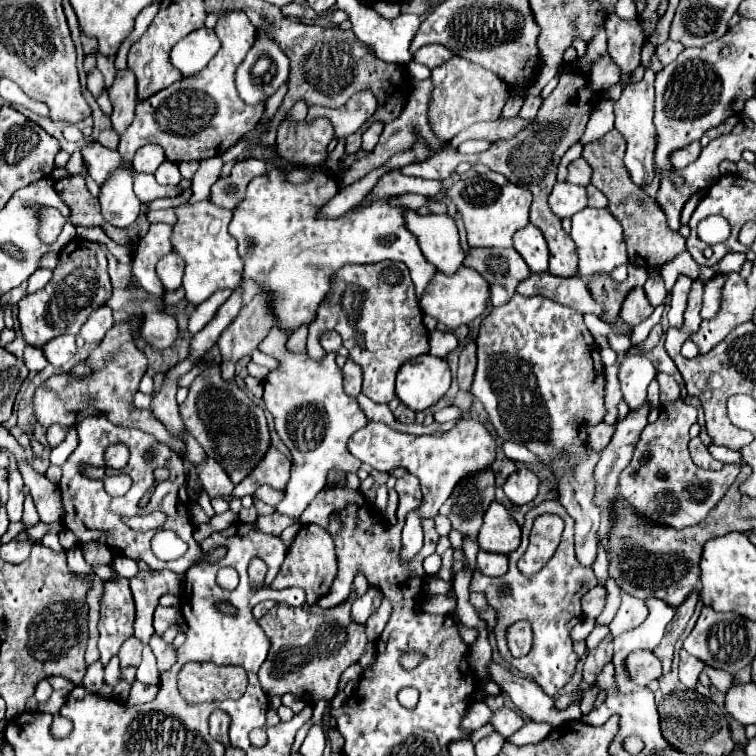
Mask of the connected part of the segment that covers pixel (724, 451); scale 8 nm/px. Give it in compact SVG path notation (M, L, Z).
M709 445L709 453L711 453L715 459L723 461L723 463L735 463L735 461L741 461L741 455L739 455L737 451L731 451L731 449L721 447L721 445Z

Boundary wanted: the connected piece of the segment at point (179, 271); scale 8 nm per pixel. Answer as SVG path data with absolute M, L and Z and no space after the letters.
M167 253L163 259L159 259L157 263L157 277L163 283L163 287L171 293L181 289L181 279L183 279L183 269L185 263L183 259L179 259L179 255L175 253Z

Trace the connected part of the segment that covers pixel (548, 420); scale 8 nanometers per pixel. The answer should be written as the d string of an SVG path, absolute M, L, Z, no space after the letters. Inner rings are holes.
M515 293L505 305L493 307L493 311L481 321L481 337L477 335L477 357L479 363L471 393L483 403L499 437L525 445L543 465L547 463L553 469L555 477L559 479L559 501L575 519L577 559L583 565L593 565L597 555L595 537L601 521L601 509L595 503L593 475L599 461L599 451L589 445L589 427L603 423L607 411L603 403L603 385L597 385L597 377L603 377L605 369L599 359L599 349L583 323L583 315L541 295L525 297Z

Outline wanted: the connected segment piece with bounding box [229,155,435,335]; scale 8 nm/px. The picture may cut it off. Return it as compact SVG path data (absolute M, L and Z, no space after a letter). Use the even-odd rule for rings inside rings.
M277 155L277 159L283 163L283 167L273 165L271 161L265 161L267 173L253 177L251 183L247 185L245 197L241 203L233 209L233 219L229 223L229 233L237 239L239 243L239 255L245 263L243 277L253 279L259 285L259 293L267 297L271 313L281 327L285 335L295 333L301 325L311 325L313 319L317 317L319 305L325 301L329 287L331 287L331 277L329 273L337 273L341 267L351 265L351 263L379 263L385 259L393 261L403 261L411 269L411 277L415 283L415 295L421 299L425 287L429 285L431 277L435 275L435 267L425 261L417 237L405 229L405 207L403 205L391 205L387 197L381 197L369 205L355 207L347 211L345 215L337 219L319 219L321 205L329 203L333 195L339 191L339 183L333 175L321 171L315 165L305 165L305 167L295 167L287 163L283 157ZM291 169L305 169L311 173L311 179L305 183L291 183L287 179Z

